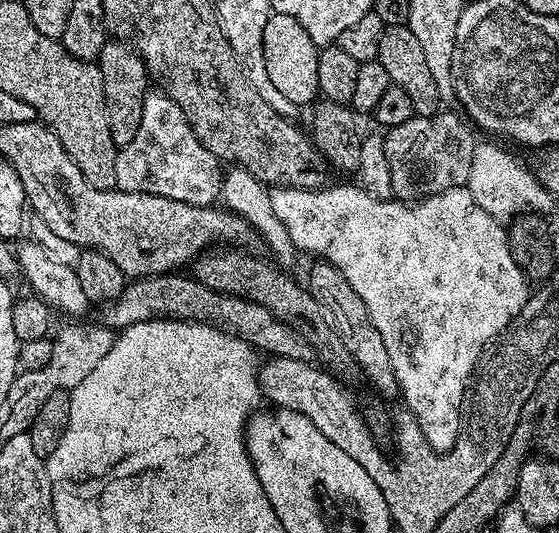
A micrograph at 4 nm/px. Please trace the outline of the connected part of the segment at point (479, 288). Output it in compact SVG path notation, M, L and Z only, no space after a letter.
M334 183L332 186L326 186L323 188L279 188L274 187L270 191L269 197L271 198L271 206L275 206L275 214L279 218L279 222L283 222L283 226L287 230L287 234L291 234L291 242L293 243L294 249L298 253L310 252L311 255L317 256L313 258L320 258L324 263L335 266L343 274L343 278L347 278L347 282L351 282L351 286L355 289L355 294L359 294L359 298L363 298L363 306L367 306L367 314L371 318L371 322L375 322L375 330L379 330L379 334L383 334L383 346L387 346L387 354L391 358L391 370L395 370L395 378L397 379L397 387L399 389L400 399L405 399L404 407L411 413L412 416L417 420L419 430L423 430L423 438L431 447L437 452L446 452L451 450L455 446L455 442L459 438L461 433L461 426L463 423L463 405L465 403L465 397L467 395L467 389L469 387L470 380L473 379L473 372L477 368L479 358L483 354L483 350L487 345L493 343L494 340L498 339L512 325L515 318L520 317L524 313L525 305L529 303L531 295L531 282L523 274L523 270L519 268L515 262L515 258L511 254L511 246L509 245L509 234L508 231L503 227L502 221L497 220L491 214L487 214L487 210L483 210L476 202L475 198L469 193L468 187L462 186L460 188L452 188L446 192L441 192L438 196L429 196L426 200L420 202L402 202L396 198L390 198L388 200L380 200L375 198L371 194L367 194L365 189L358 186L356 183L353 184L337 184Z

